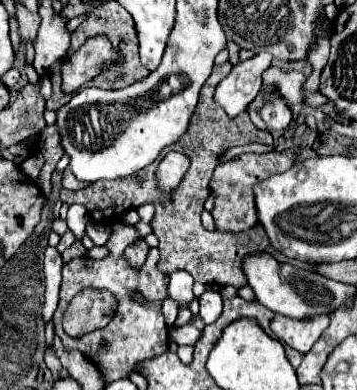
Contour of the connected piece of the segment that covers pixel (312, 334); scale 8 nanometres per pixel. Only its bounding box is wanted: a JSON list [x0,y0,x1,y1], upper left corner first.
[271,315,331,353]

